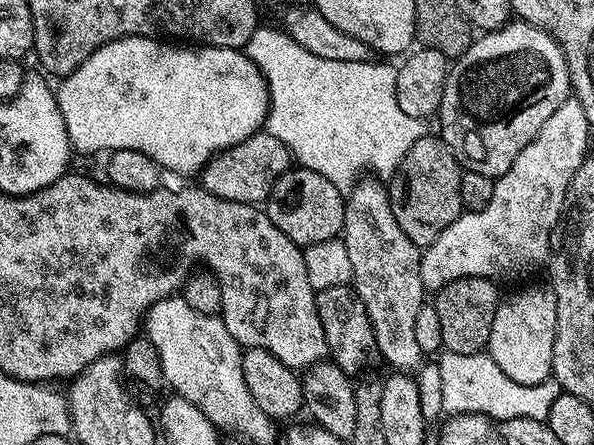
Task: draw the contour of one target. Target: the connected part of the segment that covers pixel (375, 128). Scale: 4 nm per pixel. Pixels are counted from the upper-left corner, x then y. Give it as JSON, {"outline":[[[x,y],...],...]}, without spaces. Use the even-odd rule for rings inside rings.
{"outline":[[[266,24],[259,25],[258,29],[252,32],[252,36],[244,47],[244,53],[258,65],[260,72],[266,77],[266,88],[270,93],[270,111],[266,113],[265,133],[276,136],[276,140],[280,140],[281,144],[286,145],[290,149],[293,161],[301,169],[320,172],[320,176],[324,176],[324,180],[332,180],[332,184],[336,184],[338,190],[349,191],[363,177],[361,174],[365,170],[371,170],[374,173],[371,175],[377,176],[382,180],[393,178],[396,168],[400,164],[400,160],[404,160],[408,148],[412,148],[412,144],[416,144],[416,140],[427,137],[427,119],[408,116],[401,110],[400,104],[396,104],[396,76],[398,71],[393,65],[390,67],[386,63],[389,61],[349,62],[348,60],[320,60],[320,56],[312,56],[312,52],[308,52],[308,48],[300,48],[300,44],[296,44],[296,40],[292,40],[285,29],[278,28],[278,30],[273,30],[272,27],[266,26]]]}

